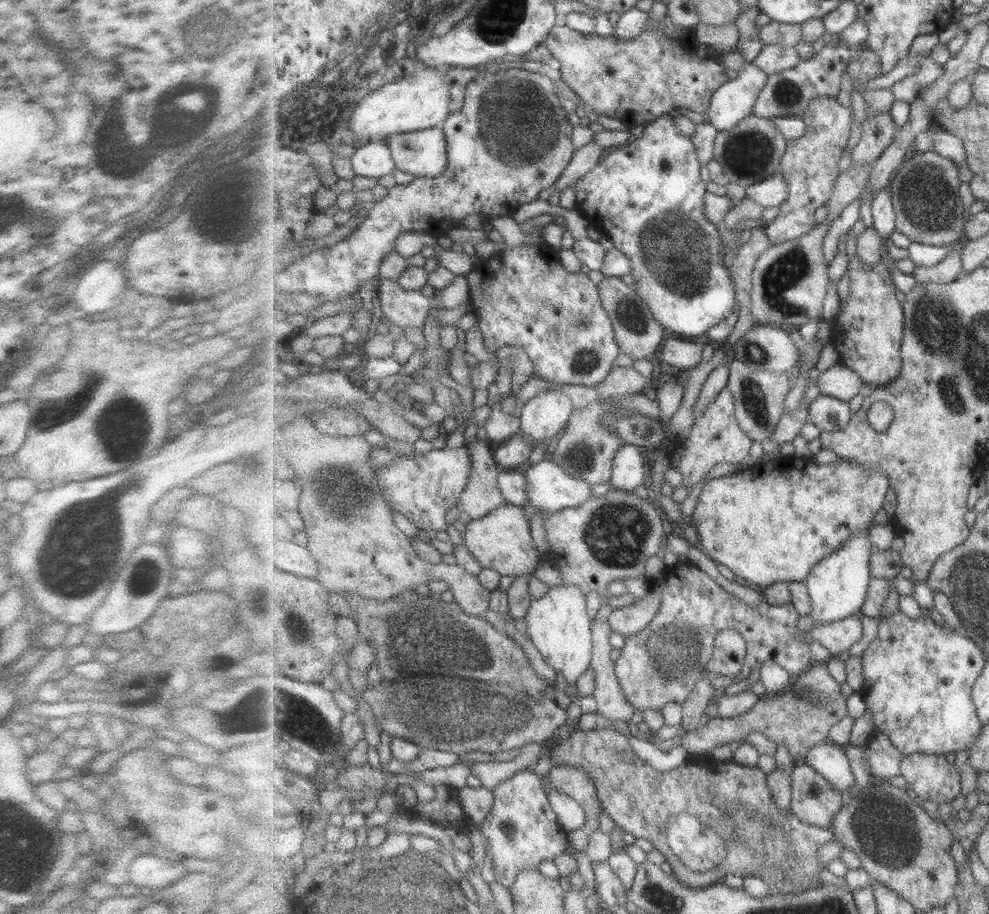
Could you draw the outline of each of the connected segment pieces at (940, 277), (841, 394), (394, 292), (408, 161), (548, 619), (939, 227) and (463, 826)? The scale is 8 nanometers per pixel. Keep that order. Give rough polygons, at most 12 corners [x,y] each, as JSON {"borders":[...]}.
{"borders":[[[960,253],[930,267],[915,266],[918,284],[948,283],[962,274]],[[836,364],[821,374],[819,391],[849,403],[864,380]],[[378,279],[382,314],[403,330],[425,327],[433,304],[421,289]],[[442,126],[396,134],[386,142],[396,168],[414,178],[448,169]],[[580,586],[531,602],[527,636],[569,690],[592,664]],[[910,155],[889,186],[896,231],[948,246],[968,217],[957,164]],[[443,785],[423,814],[443,829],[466,833],[458,791]]]}

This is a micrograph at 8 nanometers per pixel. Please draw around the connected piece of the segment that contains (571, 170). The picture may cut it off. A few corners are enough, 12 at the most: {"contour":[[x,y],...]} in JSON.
{"contour":[[595,141],[578,149],[554,183],[569,188],[593,170],[608,150]]}

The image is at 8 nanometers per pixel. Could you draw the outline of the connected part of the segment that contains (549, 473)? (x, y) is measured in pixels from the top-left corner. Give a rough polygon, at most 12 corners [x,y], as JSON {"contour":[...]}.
{"contour":[[553,460],[524,467],[527,505],[544,513],[594,497]]}

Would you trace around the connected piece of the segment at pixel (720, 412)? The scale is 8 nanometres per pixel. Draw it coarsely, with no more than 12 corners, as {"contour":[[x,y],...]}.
{"contour":[[728,389],[677,441],[691,491],[717,464],[749,456],[753,439]]}

